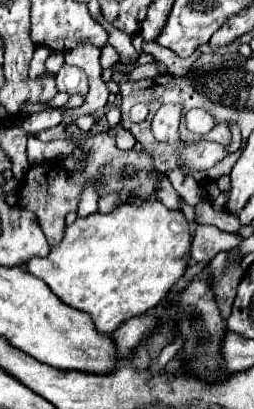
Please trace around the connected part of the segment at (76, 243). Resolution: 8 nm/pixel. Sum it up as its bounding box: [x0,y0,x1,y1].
[27,202,189,336]

